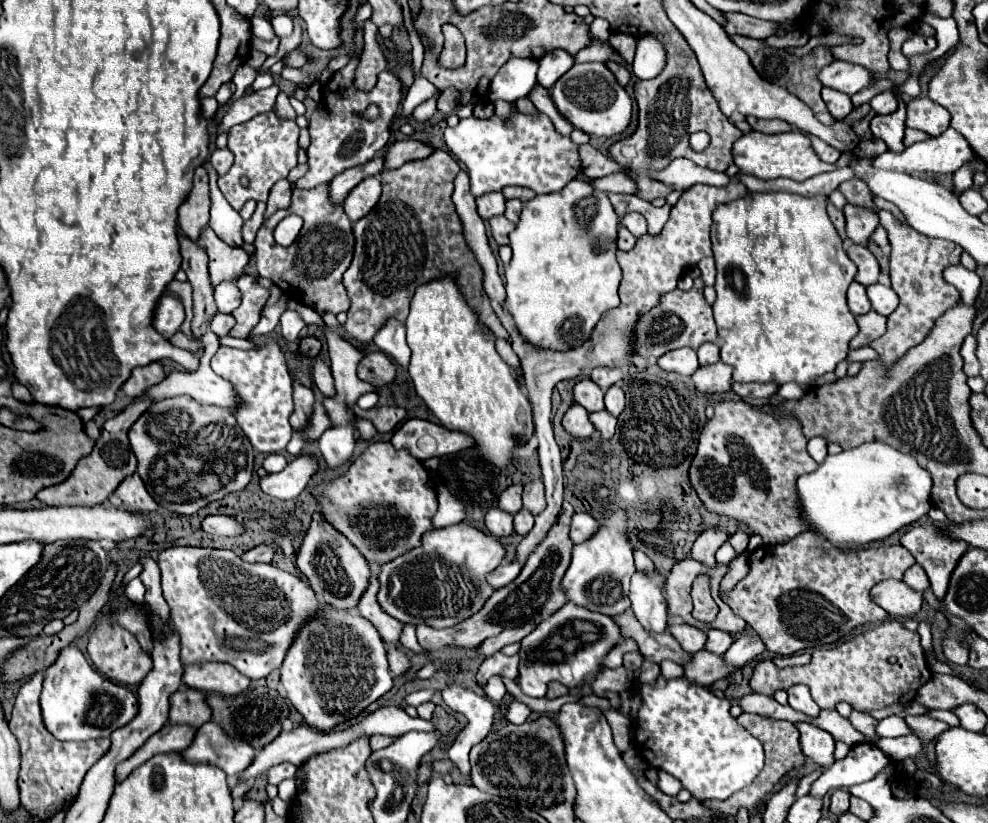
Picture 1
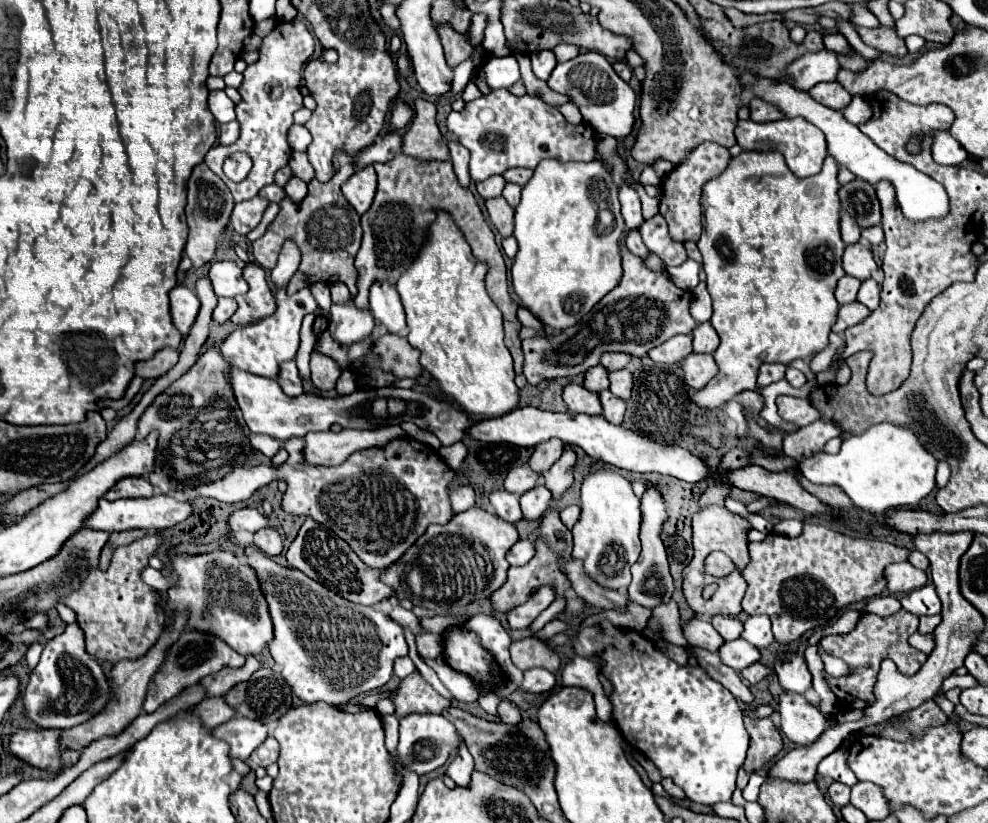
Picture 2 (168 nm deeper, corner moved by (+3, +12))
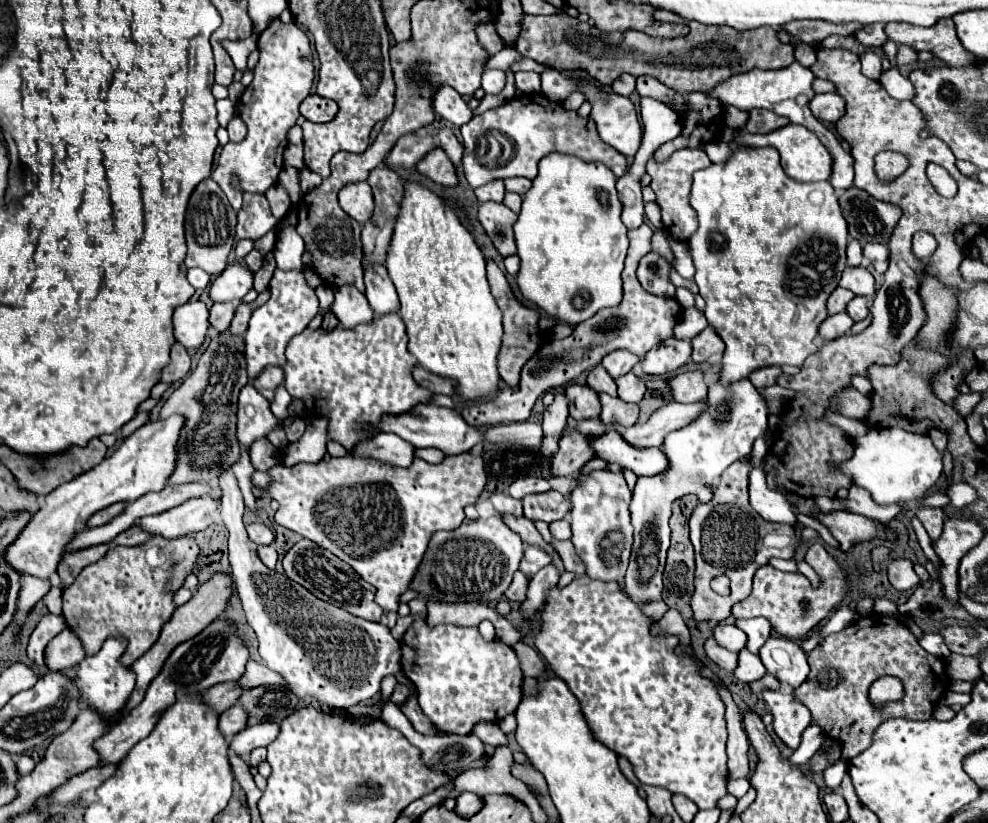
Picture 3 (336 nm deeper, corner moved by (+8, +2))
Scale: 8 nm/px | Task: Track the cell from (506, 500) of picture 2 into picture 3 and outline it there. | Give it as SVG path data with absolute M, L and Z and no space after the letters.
M491 494L489 500L491 500L491 504L495 506L495 510L497 510L499 516L507 516L507 514L511 514L511 516L515 516L515 518L523 516L521 500L515 500L515 498L507 496L507 494Z

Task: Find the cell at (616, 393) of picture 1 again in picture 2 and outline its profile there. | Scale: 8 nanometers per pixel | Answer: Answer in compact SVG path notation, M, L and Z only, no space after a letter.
M618 370L618 372L610 372L610 390L612 394L616 394L618 398L628 400L632 394L632 386L634 386L634 378L630 370Z

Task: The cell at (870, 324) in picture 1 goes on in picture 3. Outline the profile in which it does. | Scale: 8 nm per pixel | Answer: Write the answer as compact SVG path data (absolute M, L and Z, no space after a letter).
M841 312L841 314L835 314L835 316L829 316L821 322L819 326L819 336L823 340L835 340L843 334L849 332L849 328L853 326L853 320L849 318L847 312Z

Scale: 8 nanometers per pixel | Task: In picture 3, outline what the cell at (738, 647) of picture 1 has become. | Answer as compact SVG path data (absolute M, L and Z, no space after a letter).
M767 618L737 620L735 626L741 628L741 630L747 634L747 648L749 648L749 652L759 654L759 648L767 642L769 632L771 632L771 624L767 622Z

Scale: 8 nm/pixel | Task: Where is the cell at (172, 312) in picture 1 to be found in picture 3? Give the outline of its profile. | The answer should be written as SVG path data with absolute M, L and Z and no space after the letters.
M189 300L187 304L181 304L173 312L173 334L179 344L183 344L187 350L193 350L203 344L205 332L209 328L207 320L207 306L199 300Z

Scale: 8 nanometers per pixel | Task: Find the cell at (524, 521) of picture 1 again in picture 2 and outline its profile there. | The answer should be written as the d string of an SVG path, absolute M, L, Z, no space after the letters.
M536 486L520 496L522 514L526 520L538 520L550 506L552 492L546 486Z

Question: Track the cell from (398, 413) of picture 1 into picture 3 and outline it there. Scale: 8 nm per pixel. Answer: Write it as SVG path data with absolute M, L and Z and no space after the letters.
M417 448L415 449L415 456L429 462L430 464L441 463L445 458L443 452L436 448Z

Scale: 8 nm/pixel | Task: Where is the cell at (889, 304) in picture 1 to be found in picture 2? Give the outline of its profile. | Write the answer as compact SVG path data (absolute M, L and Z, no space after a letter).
M864 280L856 298L860 304L866 304L868 310L876 310L880 304L880 286L874 280Z

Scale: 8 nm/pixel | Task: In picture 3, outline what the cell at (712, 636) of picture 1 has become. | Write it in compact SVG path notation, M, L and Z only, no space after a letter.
M717 624L713 630L713 638L717 640L719 646L731 650L731 652L739 652L745 648L747 636L743 634L743 630L739 630L735 624Z

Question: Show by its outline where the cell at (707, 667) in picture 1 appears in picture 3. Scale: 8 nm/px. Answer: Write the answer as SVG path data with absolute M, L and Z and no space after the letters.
M743 648L739 652L739 660L737 660L737 666L733 670L733 676L737 680L749 684L749 682L755 682L755 680L765 676L765 666L761 664L757 654L751 654L747 648Z

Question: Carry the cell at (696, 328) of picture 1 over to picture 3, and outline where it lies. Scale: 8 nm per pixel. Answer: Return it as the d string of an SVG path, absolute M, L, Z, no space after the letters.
M643 224L637 230L629 230L629 250L625 258L625 270L623 270L623 300L617 306L599 310L593 318L585 320L583 324L577 324L571 332L571 336L563 340L549 340L539 346L539 350L525 362L521 370L521 384L517 392L501 392L497 398L487 402L475 402L471 406L465 406L461 410L461 416L467 420L467 424L481 428L489 424L501 424L501 422L521 422L527 420L531 414L531 408L539 396L543 396L551 388L561 388L567 382L573 382L577 376L581 376L585 370L595 368L603 356L611 354L611 350L629 350L631 354L637 354L643 358L653 346L657 346L661 340L667 340L673 336L673 328L681 316L681 306L673 298L661 298L655 296L639 284L635 276L635 266L639 260L651 250L651 226Z

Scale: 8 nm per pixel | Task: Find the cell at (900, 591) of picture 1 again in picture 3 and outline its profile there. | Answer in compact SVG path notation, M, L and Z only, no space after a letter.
M903 558L891 560L887 566L887 574L889 574L891 586L899 592L907 592L907 590L919 586L919 578L913 572L913 564L909 560L903 560Z

